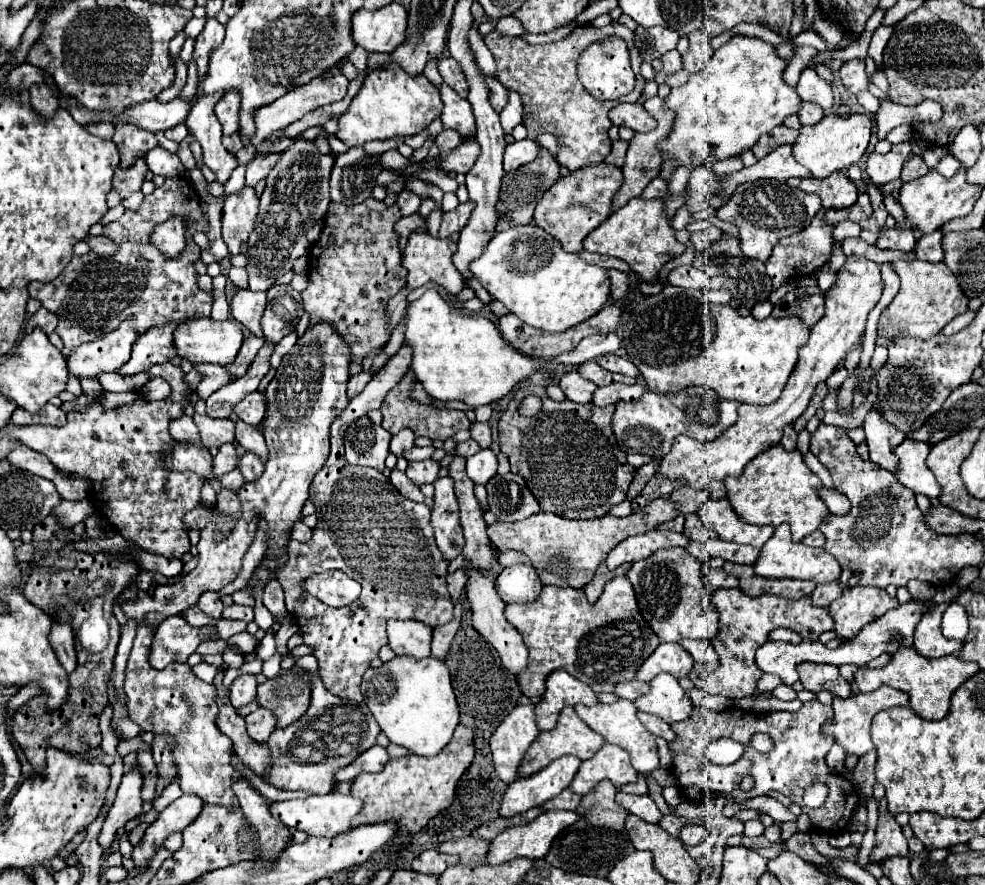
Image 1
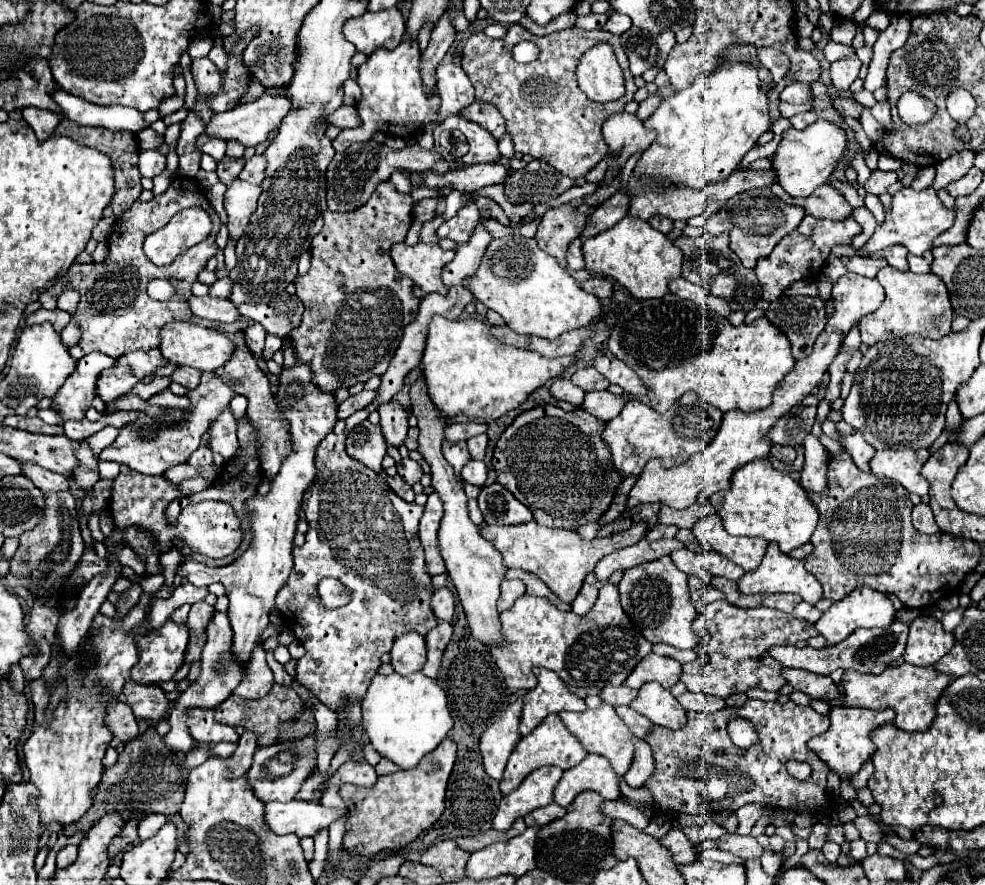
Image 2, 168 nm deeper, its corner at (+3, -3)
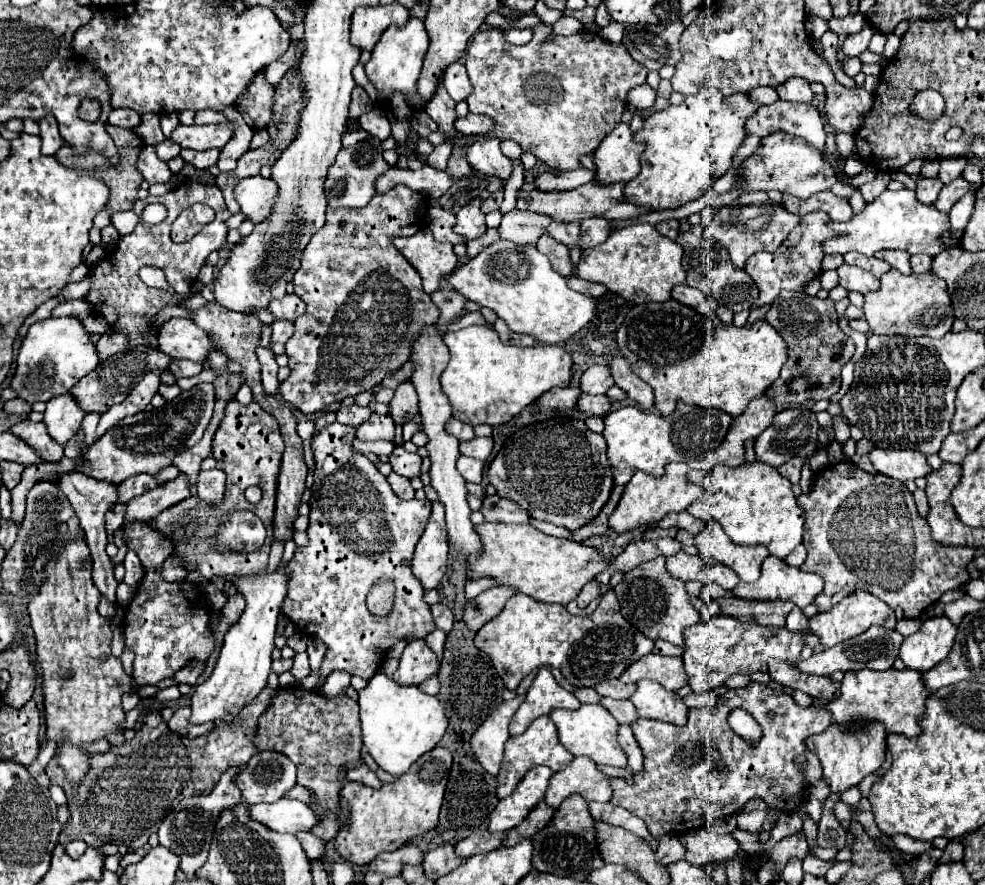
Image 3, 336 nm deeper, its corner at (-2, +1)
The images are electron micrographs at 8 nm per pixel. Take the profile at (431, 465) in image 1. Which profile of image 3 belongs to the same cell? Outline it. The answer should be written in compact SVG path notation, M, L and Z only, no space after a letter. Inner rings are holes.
M396 446L394 452L390 454L390 464L392 464L396 474L402 474L406 478L418 478L420 476L422 458L418 454L406 452L402 446Z

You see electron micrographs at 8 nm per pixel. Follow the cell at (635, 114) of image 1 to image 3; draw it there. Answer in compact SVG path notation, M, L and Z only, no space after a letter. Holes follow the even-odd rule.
M618 122L610 134L604 136L602 144L594 152L598 166L596 178L600 184L628 182L640 172L640 156L646 142L636 142L630 124Z

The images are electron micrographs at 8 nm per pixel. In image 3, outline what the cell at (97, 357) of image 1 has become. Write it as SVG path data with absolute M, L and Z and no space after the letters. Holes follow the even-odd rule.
M66 392L48 402L48 408L44 412L44 424L48 426L48 432L54 440L66 444L80 428L86 412L80 408L76 398Z

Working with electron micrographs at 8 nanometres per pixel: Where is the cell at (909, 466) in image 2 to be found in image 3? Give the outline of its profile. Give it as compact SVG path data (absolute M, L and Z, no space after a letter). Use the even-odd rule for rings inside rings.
M874 448L870 452L870 462L874 464L876 472L896 478L900 482L916 480L920 476L926 476L932 470L926 460L926 454L922 454L918 450Z

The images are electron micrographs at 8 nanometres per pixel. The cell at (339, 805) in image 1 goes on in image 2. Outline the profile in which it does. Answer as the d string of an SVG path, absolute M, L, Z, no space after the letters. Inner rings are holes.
M267 802L265 804L265 822L275 834L297 834L315 836L319 830L335 822L343 810L325 808L317 802Z

